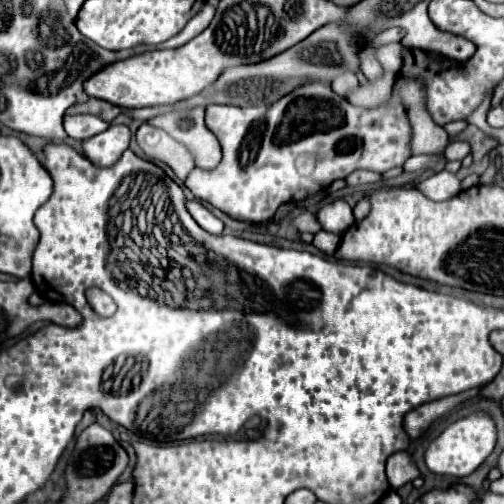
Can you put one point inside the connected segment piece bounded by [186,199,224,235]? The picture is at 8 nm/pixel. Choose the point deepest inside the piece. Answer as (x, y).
(202, 216)

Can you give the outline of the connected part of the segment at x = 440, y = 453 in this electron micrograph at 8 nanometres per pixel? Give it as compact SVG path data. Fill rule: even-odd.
M474 411L468 417L458 419L456 423L448 425L440 437L436 437L428 447L428 469L438 475L454 475L454 477L466 477L474 473L486 457L494 451L496 445L496 423L486 411Z

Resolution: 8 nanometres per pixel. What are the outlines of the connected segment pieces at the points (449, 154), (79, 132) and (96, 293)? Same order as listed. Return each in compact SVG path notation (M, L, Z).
M450 141L448 143L448 147L444 149L444 157L448 159L448 161L452 161L452 159L464 159L466 155L468 155L468 151L470 151L470 145L468 145L468 141Z
M66 115L64 117L66 133L78 141L84 141L96 133L102 133L108 127L110 127L110 123L106 123L104 119L100 119L96 115Z
M92 287L86 291L86 299L90 303L90 307L94 309L96 315L100 317L112 317L116 313L116 303L112 301L110 295L106 295L102 289Z

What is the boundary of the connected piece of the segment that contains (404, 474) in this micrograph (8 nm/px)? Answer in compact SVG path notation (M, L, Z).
M401 451L392 454L386 461L386 475L393 489L401 486L420 476L416 465L408 452Z

